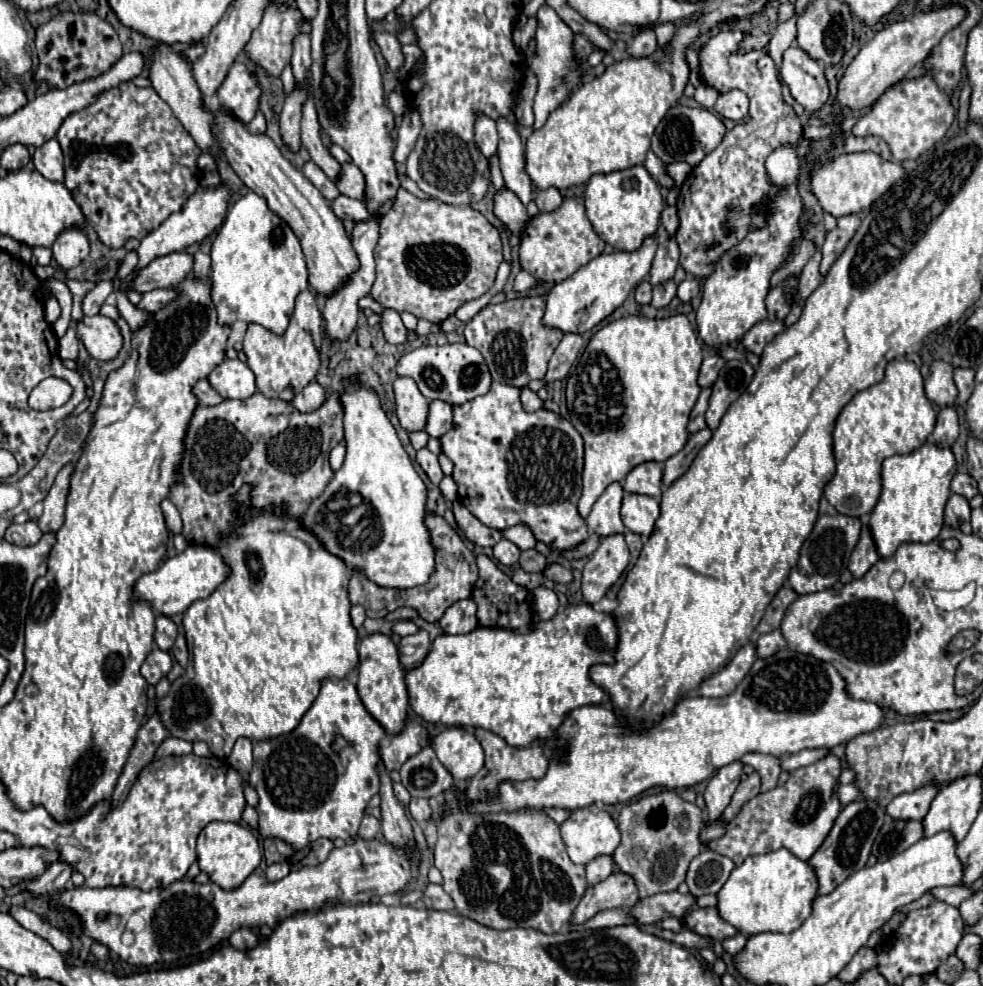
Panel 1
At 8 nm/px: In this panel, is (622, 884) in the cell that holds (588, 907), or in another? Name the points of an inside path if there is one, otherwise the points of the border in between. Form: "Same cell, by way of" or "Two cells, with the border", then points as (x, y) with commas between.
Same cell, by way of (604, 891)

